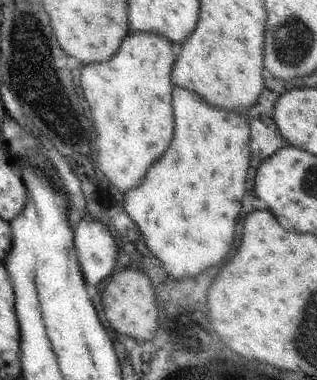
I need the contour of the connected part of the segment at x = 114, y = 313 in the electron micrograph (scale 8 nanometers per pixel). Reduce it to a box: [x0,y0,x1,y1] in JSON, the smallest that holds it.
[102,268,159,342]

